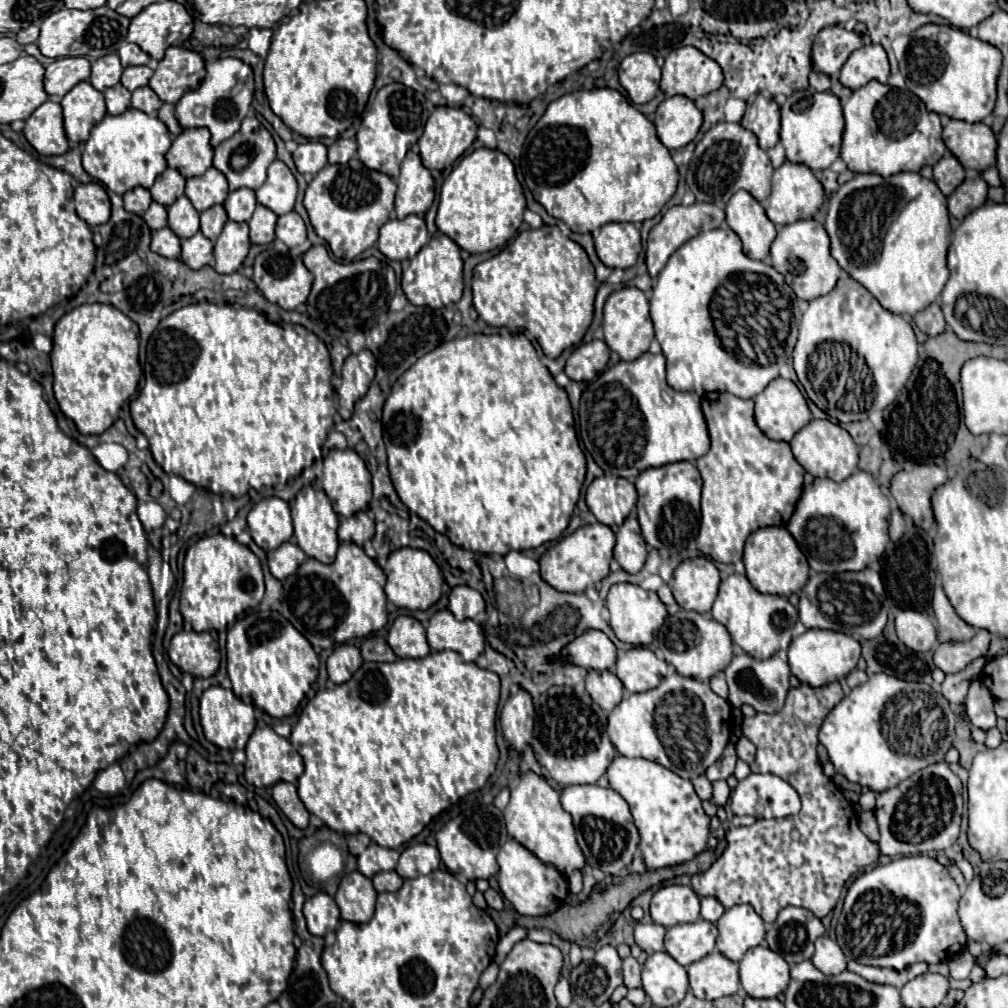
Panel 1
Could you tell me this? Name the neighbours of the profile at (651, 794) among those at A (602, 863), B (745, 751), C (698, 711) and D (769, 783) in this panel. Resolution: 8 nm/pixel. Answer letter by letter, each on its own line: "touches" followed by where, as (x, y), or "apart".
A: touches (629, 809)
B: apart
C: touches (655, 762)
D: apart

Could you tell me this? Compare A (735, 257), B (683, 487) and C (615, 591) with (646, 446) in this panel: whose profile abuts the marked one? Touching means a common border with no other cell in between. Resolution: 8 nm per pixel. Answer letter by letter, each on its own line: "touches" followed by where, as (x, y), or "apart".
A: touches (666, 378)
B: touches (663, 465)
C: apart

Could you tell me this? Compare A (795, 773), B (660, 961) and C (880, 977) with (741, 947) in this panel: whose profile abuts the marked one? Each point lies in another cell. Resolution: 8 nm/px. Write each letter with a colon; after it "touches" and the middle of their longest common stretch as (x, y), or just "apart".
A: touches (753, 908)
B: apart
C: apart

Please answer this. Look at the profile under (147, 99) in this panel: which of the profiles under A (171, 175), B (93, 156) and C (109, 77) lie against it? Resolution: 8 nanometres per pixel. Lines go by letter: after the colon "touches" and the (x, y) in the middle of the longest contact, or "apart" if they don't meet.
A: apart
B: touches (143, 111)
C: apart

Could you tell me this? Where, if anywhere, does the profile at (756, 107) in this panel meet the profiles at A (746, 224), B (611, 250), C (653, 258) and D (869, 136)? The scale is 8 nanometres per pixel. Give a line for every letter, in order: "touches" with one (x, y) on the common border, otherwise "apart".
A: apart
B: apart
C: apart
D: apart

